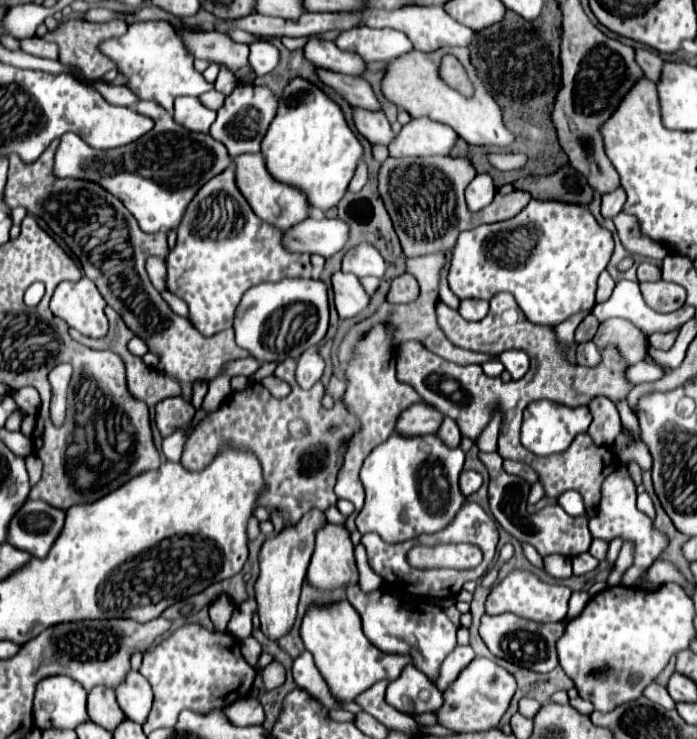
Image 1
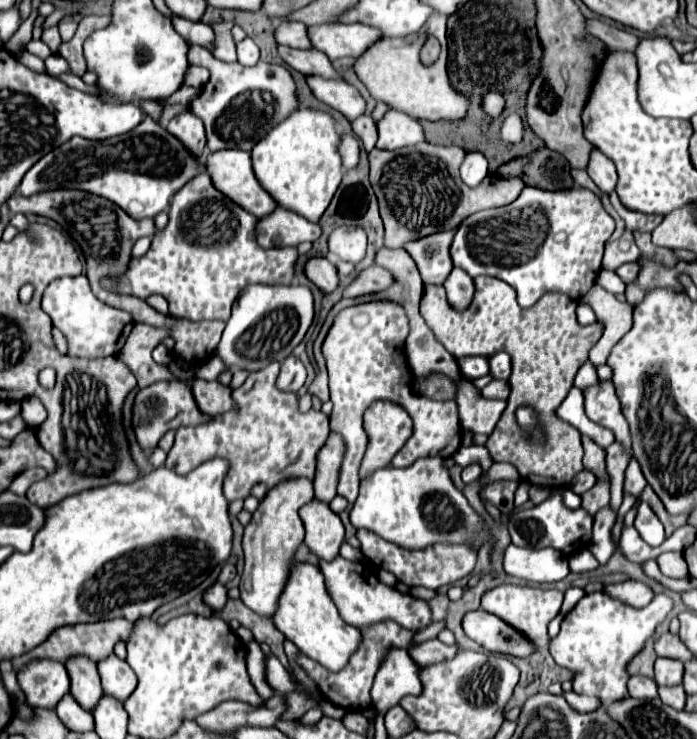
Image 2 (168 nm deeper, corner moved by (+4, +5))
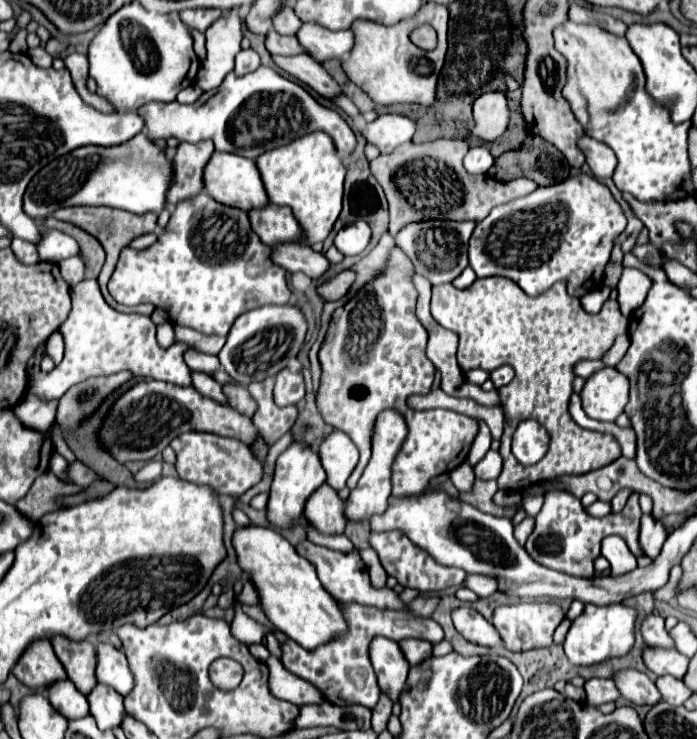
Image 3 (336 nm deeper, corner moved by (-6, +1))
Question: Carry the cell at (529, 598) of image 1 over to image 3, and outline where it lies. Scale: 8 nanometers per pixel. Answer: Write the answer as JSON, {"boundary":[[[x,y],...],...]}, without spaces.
{"boundary":[[[542,600],[542,602],[520,602],[520,604],[506,604],[498,606],[492,616],[492,624],[500,632],[504,640],[504,648],[512,652],[524,652],[532,648],[544,648],[552,644],[552,634],[556,626],[564,620],[564,610],[558,602]]]}

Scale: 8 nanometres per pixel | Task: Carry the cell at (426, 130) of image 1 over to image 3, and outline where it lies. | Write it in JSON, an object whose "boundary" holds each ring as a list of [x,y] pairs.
{"boundary":[[[380,114],[374,122],[366,124],[362,134],[366,140],[380,148],[382,154],[392,154],[400,144],[410,142],[416,132],[416,126],[410,118],[402,114]]]}

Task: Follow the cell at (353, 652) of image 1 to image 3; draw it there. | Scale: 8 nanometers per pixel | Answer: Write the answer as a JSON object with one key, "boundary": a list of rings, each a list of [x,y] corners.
{"boundary":[[[264,526],[238,528],[232,542],[240,568],[250,572],[252,582],[260,588],[262,610],[290,640],[298,642],[306,650],[316,650],[348,632],[342,608],[320,584],[316,568],[302,558],[280,532]]]}

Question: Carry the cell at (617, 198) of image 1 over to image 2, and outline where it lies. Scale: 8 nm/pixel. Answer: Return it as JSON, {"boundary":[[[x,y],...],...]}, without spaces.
{"boundary":[[[594,148],[590,152],[590,164],[586,166],[586,172],[588,172],[588,176],[592,176],[592,180],[596,182],[596,186],[602,192],[610,194],[614,190],[616,180],[618,180],[614,162],[608,156],[604,156],[602,152],[598,152],[598,148]]]}

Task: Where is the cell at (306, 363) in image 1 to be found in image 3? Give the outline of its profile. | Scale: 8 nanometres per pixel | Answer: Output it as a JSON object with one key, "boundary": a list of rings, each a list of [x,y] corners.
{"boundary":[[[288,368],[280,370],[280,374],[276,376],[276,386],[274,386],[276,404],[282,404],[282,406],[296,404],[304,398],[304,394],[306,394],[306,388],[304,388],[302,372],[292,372]]]}

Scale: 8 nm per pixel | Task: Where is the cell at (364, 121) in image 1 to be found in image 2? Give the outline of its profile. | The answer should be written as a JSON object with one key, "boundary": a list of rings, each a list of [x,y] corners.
{"boundary":[[[306,76],[306,84],[320,102],[342,112],[348,120],[354,120],[364,114],[366,104],[354,86],[342,80],[326,80],[322,76]]]}

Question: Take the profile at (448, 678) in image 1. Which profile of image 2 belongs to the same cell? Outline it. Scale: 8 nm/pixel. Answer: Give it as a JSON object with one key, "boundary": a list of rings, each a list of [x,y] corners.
{"boundary":[[[434,638],[422,644],[414,644],[414,648],[408,648],[408,652],[418,666],[428,666],[428,664],[436,664],[452,658],[456,654],[456,646],[446,646]]]}

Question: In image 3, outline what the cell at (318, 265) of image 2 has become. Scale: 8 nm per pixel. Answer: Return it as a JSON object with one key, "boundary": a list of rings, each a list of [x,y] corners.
{"boundary":[[[280,244],[280,248],[274,248],[272,258],[282,268],[290,272],[304,272],[312,280],[324,276],[330,268],[330,262],[324,254],[314,252],[310,246],[304,244]]]}

